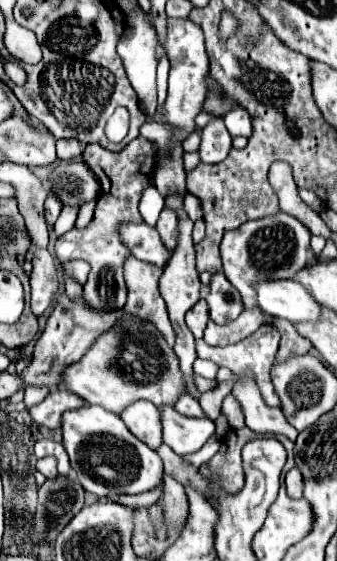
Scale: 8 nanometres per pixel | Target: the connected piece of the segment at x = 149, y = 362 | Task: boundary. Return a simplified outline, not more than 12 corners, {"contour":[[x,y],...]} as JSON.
{"contour":[[125,313],[61,373],[87,405],[121,413],[185,393],[179,359]]}

